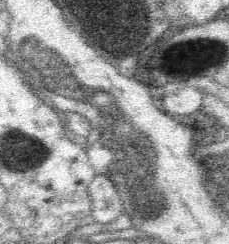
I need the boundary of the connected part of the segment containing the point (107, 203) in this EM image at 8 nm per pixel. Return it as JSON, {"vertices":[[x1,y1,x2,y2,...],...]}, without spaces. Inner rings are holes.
{"vertices":[[96,175,88,189,91,196,90,219,99,224,109,224,123,213,123,201,117,188,105,175]]}

